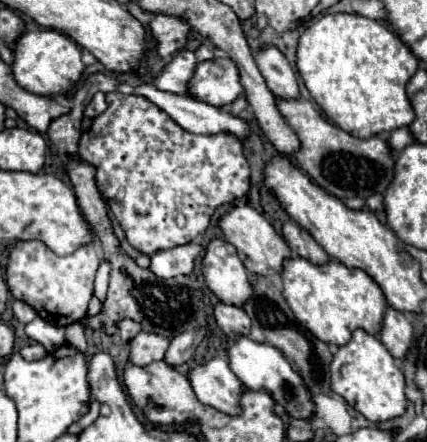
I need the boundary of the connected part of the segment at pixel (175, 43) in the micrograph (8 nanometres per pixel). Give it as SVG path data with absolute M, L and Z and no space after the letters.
M155 16L149 24L149 30L151 30L151 36L157 40L157 46L155 46L157 56L169 58L185 46L189 24L181 18Z

